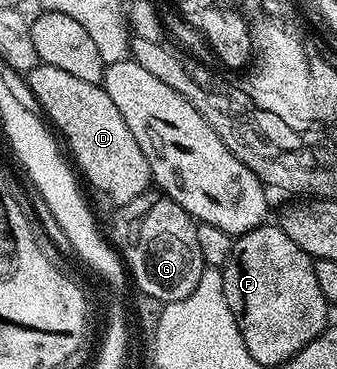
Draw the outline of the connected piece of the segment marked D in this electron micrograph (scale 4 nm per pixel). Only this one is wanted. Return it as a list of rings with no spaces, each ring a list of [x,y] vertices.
[[[42,63],[36,64],[34,70],[26,73],[26,80],[29,90],[36,95],[37,102],[44,107],[43,115],[50,121],[51,127],[60,136],[64,135],[64,140],[76,159],[75,167],[84,180],[88,179],[117,206],[129,204],[134,198],[149,191],[153,183],[150,162],[146,154],[142,154],[138,138],[130,134],[126,118],[122,118],[118,106],[114,106],[114,98],[106,94],[103,86],[74,78],[74,74],[58,70],[58,66]]]

